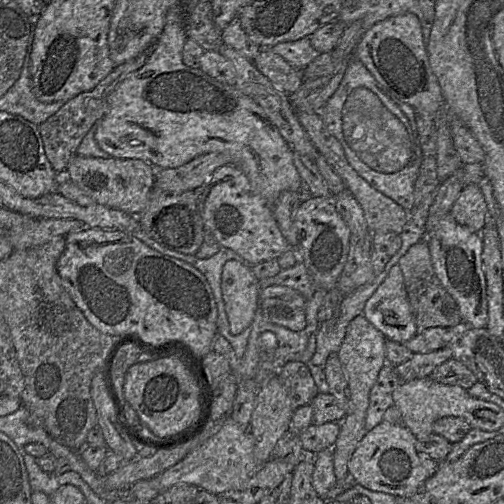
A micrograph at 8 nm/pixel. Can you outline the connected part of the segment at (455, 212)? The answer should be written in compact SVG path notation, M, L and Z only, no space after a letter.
M476 184L462 188L450 213L460 225L477 233L490 221L484 195Z

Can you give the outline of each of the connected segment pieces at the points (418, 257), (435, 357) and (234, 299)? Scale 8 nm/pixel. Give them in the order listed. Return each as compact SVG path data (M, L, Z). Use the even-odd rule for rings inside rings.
M425 241L412 245L399 259L398 265L403 273L404 286L416 321L417 333L431 327L448 329L461 323L458 306L437 277L429 247Z
M447 347L425 354L414 354L408 361L396 365L394 371L402 381L424 378L451 358L451 351Z
M235 260L224 264L221 291L232 334L250 327L259 308L260 290L260 282L249 267Z

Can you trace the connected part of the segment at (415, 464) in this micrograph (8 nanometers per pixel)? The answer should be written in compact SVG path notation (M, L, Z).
M382 421L366 432L348 462L348 472L354 476L357 483L373 490L393 496L408 497L422 489L424 482L437 470L439 462L431 459L425 453L416 449L416 437L402 423Z

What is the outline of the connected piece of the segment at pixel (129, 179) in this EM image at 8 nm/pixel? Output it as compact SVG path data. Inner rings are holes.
M74 155L66 168L66 176L97 204L139 216L146 208L148 195L155 186L153 167L139 159L95 158Z

